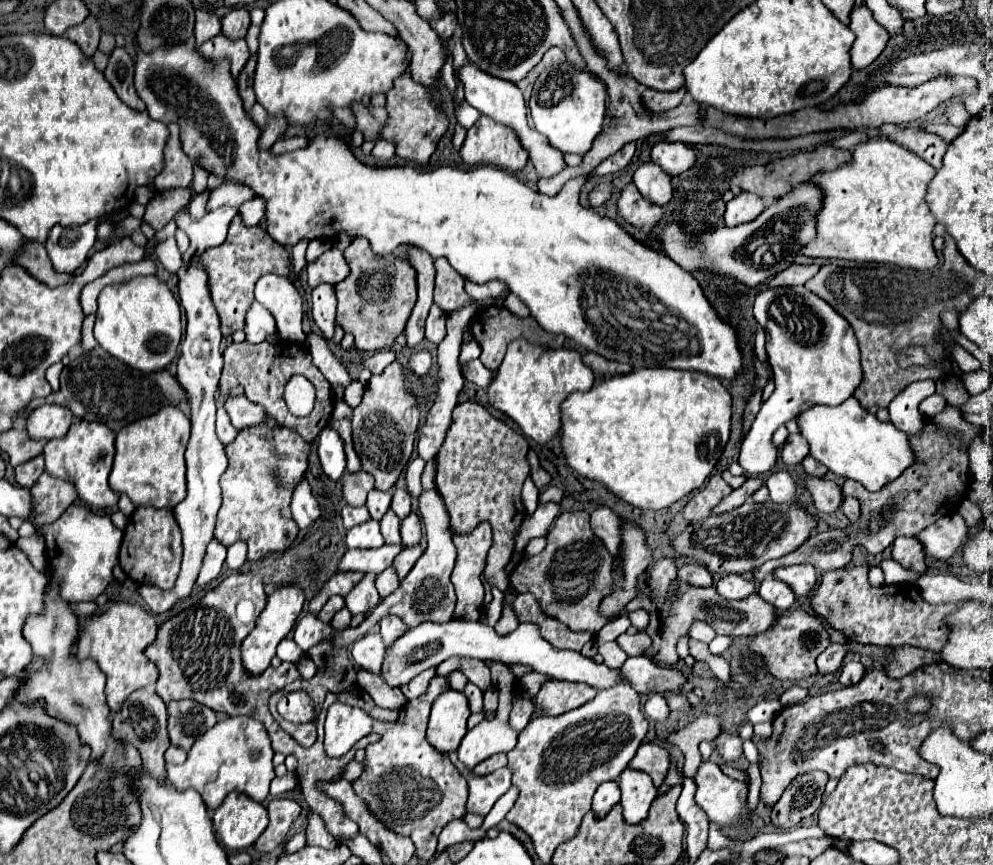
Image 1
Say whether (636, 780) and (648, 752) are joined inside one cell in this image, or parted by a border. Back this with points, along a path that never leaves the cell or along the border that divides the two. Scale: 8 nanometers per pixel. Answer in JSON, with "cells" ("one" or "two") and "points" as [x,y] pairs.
{"cells":"two","points":[[629,766],[633,769],[639,769],[639,771],[645,771],[646,774],[649,774],[650,778],[653,780],[654,786],[657,786],[658,788]]}

